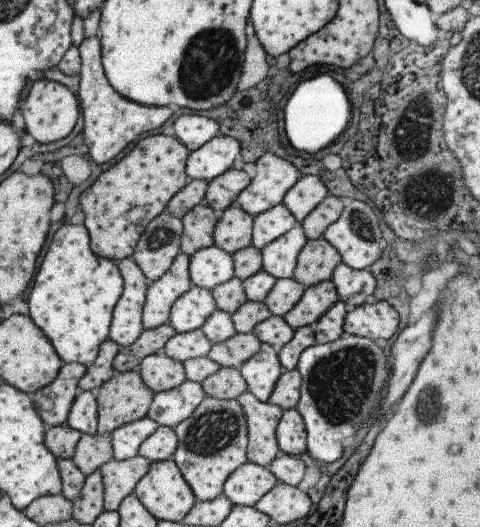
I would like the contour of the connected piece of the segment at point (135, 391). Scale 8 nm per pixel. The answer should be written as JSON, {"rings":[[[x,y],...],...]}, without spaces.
{"rings":[[[137,369],[127,372],[114,372],[98,389],[94,390],[97,403],[97,433],[109,434],[121,425],[142,419],[147,415],[153,391],[146,387]]]}

